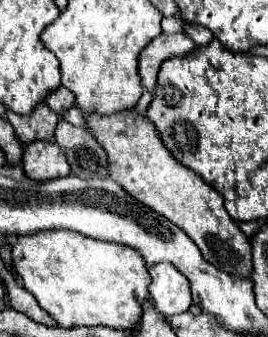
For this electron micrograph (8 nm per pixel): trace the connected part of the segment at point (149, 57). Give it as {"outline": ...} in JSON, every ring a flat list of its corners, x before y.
{"outline":[[161,33,159,37,155,37,141,51,141,55,139,55,139,77,141,77,141,85,149,93,153,93,161,63,165,59,169,59,169,57,183,57,191,49,195,49,195,43,191,41,191,37,187,37,183,33,175,33,175,35]]}

